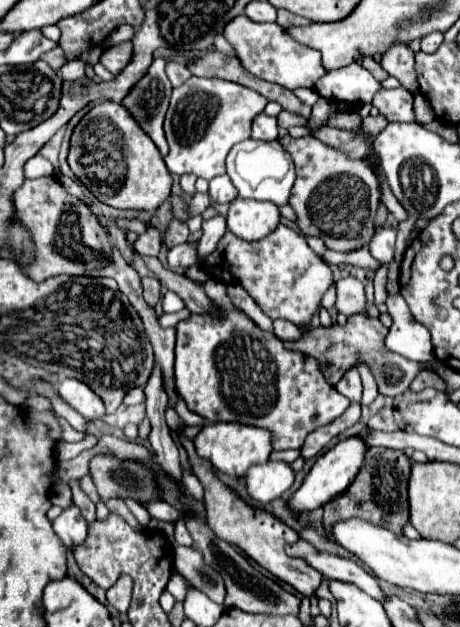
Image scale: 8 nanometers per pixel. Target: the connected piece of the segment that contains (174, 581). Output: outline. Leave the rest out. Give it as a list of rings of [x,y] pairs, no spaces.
[[[173,575],[166,586],[166,590],[169,591],[178,601],[183,601],[185,599],[188,589],[189,585],[185,578],[179,577],[179,575]]]

